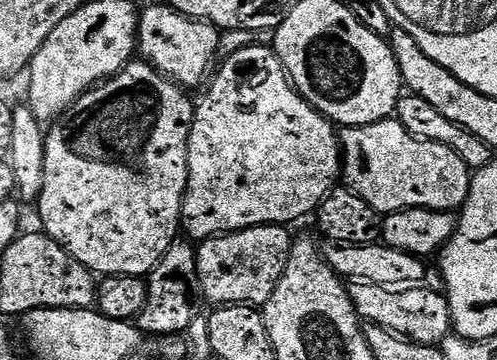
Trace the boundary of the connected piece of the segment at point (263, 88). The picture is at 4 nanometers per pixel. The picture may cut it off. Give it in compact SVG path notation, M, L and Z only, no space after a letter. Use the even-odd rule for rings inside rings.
M245 47L236 53L226 55L216 74L209 82L210 92L197 100L194 108L194 124L188 137L188 185L182 202L182 227L191 240L213 239L215 235L228 235L231 231L243 231L249 227L291 225L305 215L313 216L318 206L339 186L342 173L342 144L335 124L317 111L307 99L291 85L284 65L278 59L273 47Z

